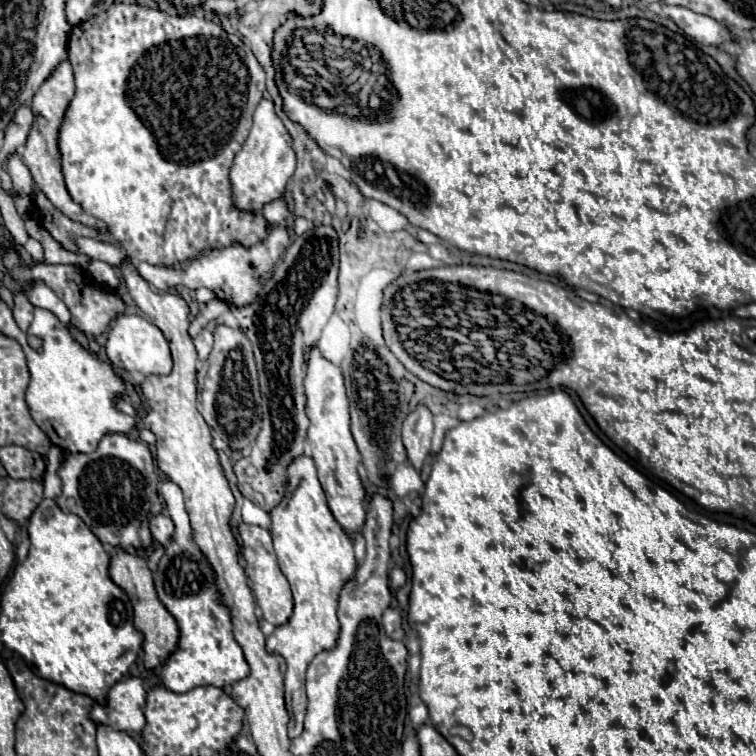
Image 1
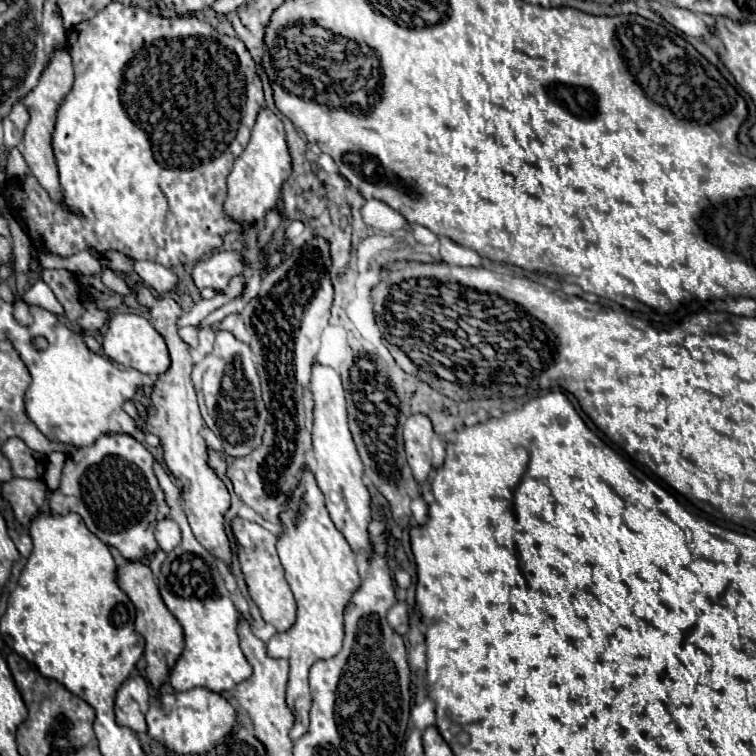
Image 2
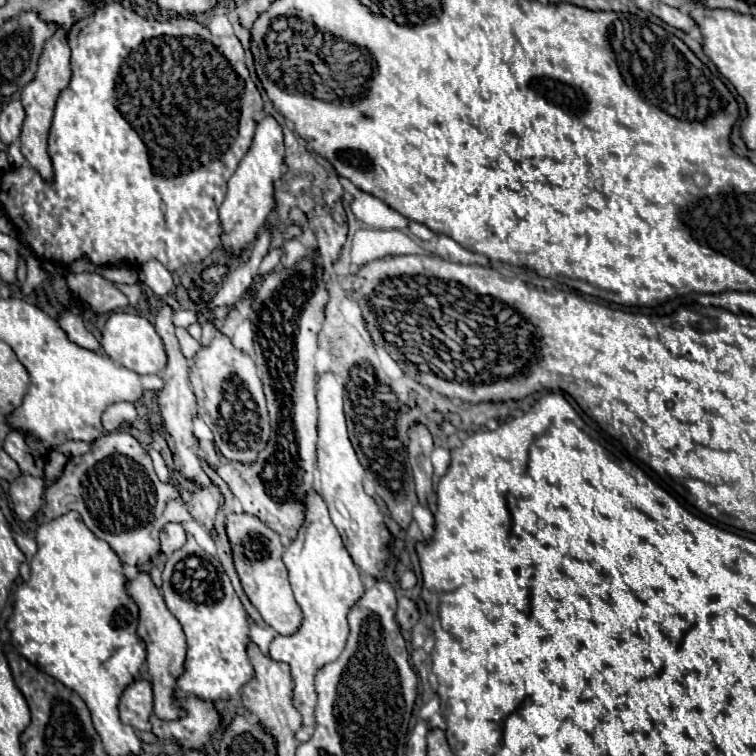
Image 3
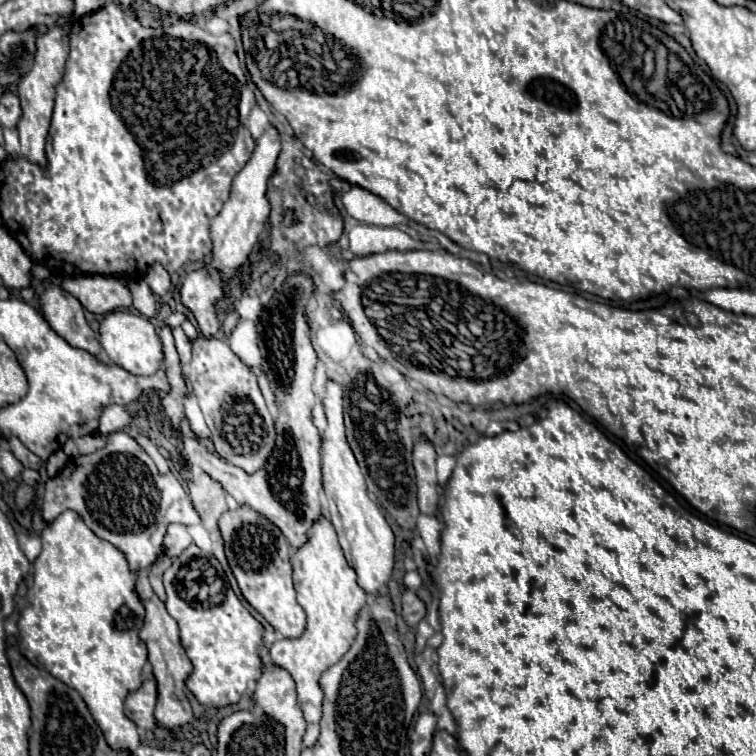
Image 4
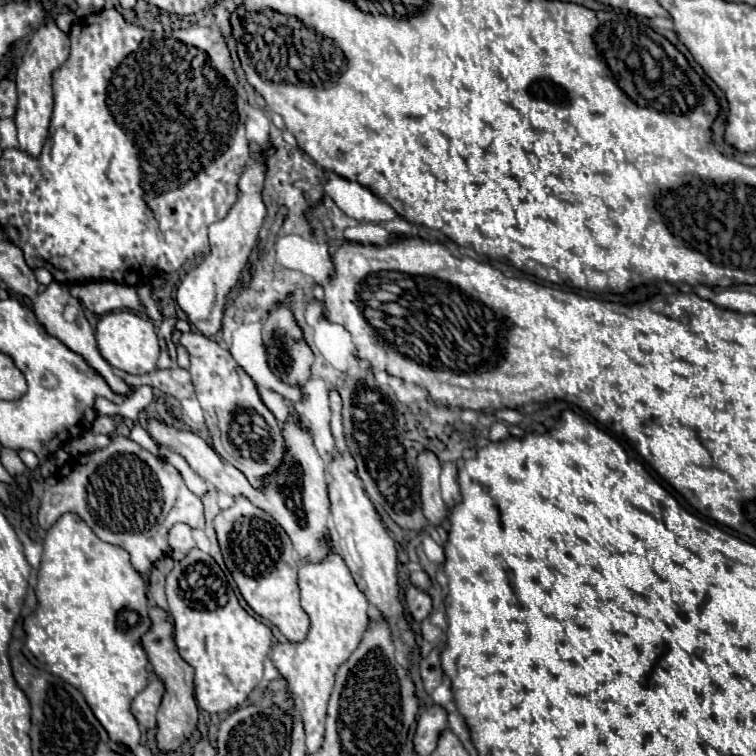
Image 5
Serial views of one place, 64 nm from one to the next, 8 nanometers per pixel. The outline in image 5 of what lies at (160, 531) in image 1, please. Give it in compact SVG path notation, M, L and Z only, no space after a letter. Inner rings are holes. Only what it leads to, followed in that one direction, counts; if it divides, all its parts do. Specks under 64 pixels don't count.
M176 524L168 534L172 560L180 562L192 548L196 548L196 540L192 536L192 528L186 524Z

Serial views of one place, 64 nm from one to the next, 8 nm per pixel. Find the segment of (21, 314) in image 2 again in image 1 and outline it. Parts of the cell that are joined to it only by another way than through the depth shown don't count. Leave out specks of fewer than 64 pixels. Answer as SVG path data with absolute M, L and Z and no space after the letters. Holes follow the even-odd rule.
M16 294L16 296L14 296L14 320L16 320L18 326L24 328L24 330L32 324L30 312L32 312L32 306L30 306L26 294Z

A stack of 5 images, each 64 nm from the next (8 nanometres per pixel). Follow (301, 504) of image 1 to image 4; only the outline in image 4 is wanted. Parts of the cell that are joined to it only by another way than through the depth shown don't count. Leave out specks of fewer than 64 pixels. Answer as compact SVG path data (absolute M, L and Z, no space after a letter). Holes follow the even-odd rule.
M322 518L312 526L310 540L304 548L294 550L292 554L294 566L294 588L298 592L298 604L304 608L308 616L306 630L296 640L278 640L270 648L272 662L290 672L296 682L298 704L306 718L306 734L304 746L314 746L320 736L320 718L322 718L322 700L324 690L320 686L322 674L350 650L352 642L356 640L356 620L360 610L366 606L366 592L360 590L356 584L356 574L348 566L342 548L338 544L336 532L332 524Z

